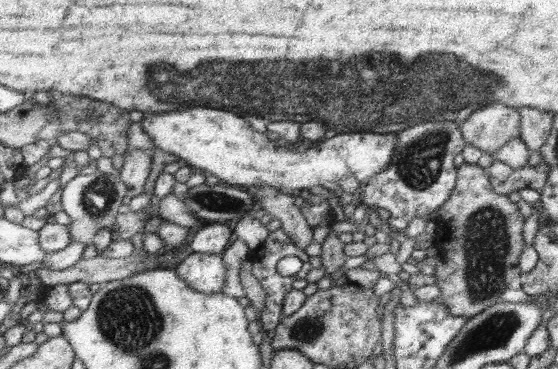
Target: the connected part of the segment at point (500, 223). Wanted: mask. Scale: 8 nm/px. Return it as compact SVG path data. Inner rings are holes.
M463 163L459 168L459 182L456 183L451 198L448 198L444 206L432 211L432 215L425 216L425 220L431 219L437 225L436 246L439 248L440 262L436 266L436 285L440 288L444 305L455 315L464 318L474 317L483 312L492 304L502 302L500 295L508 289L508 285L514 278L519 277L519 257L526 247L522 236L524 217L518 211L516 203L512 202L508 195L498 193L491 184L490 174L487 169L477 164ZM442 234L466 234L462 238L452 238ZM448 240L462 240L462 248L448 248Z

